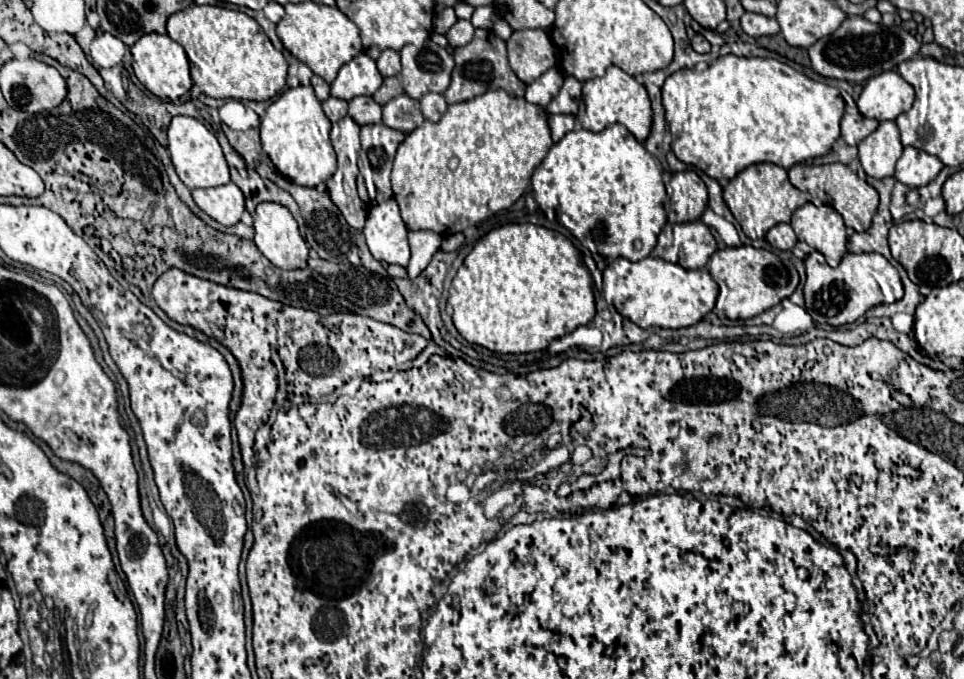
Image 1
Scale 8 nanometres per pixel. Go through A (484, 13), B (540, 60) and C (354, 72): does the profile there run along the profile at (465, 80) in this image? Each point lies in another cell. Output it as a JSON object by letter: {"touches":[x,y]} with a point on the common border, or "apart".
{"A":{"touches":[483,28]},"B":{"touches":[511,67]},"C":"apart"}

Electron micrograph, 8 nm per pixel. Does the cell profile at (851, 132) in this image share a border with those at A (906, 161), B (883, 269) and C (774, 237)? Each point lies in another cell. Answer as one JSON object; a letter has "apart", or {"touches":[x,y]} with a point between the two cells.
{"A":"apart","B":"apart","C":"apart"}

